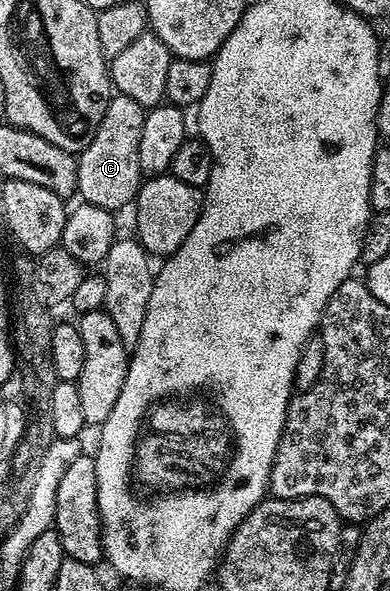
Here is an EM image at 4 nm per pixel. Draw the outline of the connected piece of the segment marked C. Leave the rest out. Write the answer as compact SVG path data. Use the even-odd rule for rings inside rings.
M112 95L105 114L89 142L89 146L78 153L77 196L82 203L120 210L132 203L145 179L141 170L141 130L145 130L147 112L133 98Z

